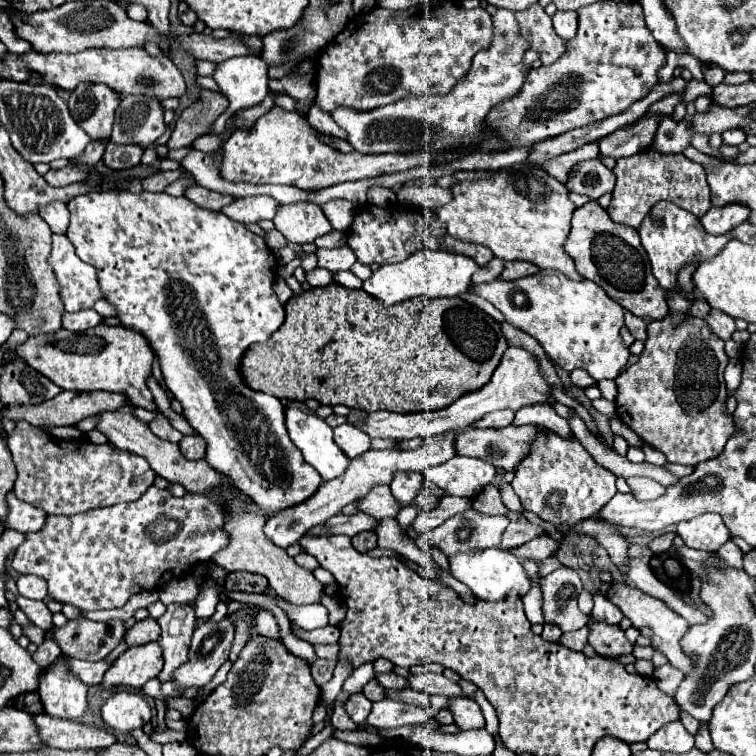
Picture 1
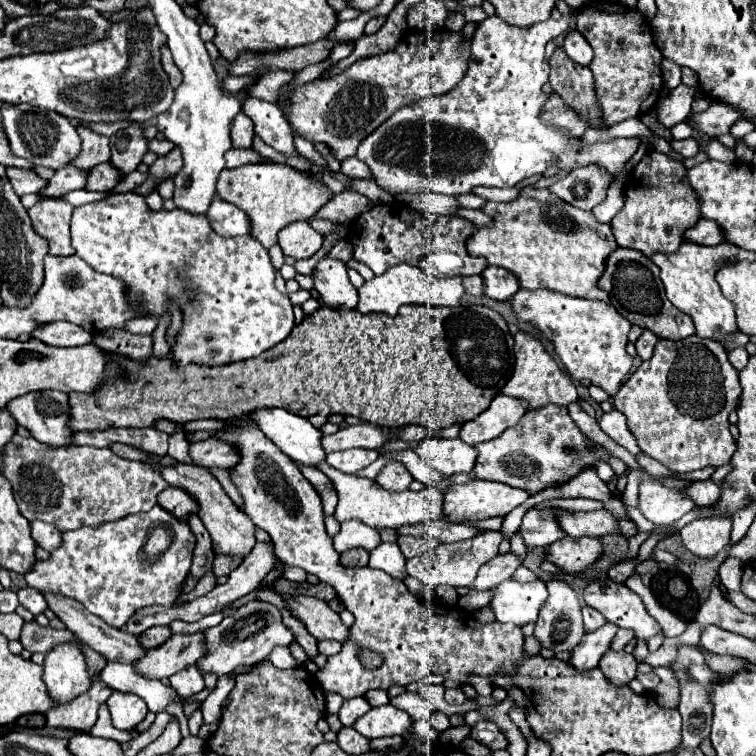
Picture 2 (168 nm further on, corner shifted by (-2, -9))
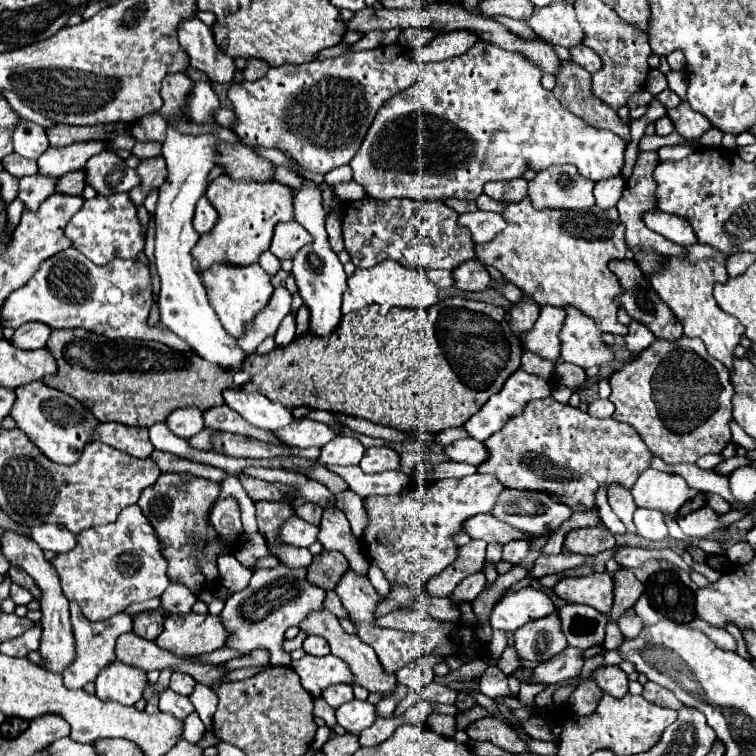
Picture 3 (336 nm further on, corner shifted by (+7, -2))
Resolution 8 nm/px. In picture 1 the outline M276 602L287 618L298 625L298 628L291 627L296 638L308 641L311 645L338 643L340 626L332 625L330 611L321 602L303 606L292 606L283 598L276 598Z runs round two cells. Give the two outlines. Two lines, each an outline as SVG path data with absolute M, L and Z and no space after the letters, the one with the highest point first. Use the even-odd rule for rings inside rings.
M276 598L276 602L285 611L287 618L296 622L298 629L313 630L331 624L330 611L321 602L303 606L292 606L283 598Z
M332 623L313 630L302 630L292 626L291 631L296 638L308 641L311 645L338 643L341 635L340 626L333 626Z

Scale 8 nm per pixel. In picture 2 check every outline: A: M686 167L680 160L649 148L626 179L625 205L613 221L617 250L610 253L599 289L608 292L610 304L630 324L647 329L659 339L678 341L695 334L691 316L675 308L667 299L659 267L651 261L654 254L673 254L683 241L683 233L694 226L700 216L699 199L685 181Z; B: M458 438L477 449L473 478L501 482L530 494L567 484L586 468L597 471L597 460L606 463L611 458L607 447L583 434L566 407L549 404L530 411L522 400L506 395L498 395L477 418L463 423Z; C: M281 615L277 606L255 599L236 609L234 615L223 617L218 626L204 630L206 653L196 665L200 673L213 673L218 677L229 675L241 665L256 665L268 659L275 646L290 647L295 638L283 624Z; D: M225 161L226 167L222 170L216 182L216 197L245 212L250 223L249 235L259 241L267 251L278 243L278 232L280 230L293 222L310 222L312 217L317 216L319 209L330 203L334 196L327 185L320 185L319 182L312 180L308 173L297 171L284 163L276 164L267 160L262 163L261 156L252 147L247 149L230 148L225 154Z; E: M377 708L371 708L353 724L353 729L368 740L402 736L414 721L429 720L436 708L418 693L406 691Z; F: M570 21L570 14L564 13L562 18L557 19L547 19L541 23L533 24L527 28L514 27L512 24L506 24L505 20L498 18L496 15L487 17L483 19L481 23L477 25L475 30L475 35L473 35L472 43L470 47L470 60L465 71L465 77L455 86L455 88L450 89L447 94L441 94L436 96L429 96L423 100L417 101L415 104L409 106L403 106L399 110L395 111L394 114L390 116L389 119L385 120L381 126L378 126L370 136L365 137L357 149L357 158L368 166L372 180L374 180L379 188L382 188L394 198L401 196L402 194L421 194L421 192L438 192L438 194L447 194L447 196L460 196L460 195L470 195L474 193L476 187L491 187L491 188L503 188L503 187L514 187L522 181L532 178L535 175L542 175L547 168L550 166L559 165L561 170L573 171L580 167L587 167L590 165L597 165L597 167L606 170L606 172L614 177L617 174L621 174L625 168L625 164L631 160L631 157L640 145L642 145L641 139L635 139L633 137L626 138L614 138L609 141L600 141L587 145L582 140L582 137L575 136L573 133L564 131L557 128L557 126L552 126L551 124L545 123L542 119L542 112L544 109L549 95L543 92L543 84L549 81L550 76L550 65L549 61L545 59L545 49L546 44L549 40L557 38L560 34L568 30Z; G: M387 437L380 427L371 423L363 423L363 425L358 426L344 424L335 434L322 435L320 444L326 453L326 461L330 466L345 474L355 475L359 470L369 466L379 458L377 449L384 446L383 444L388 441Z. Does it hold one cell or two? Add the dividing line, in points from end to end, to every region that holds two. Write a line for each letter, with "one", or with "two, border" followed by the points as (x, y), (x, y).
A: two, border (618, 247), (637, 249), (643, 255), (650, 258)
B: two, border (526, 409), (517, 423), (495, 438), (478, 443), (474, 447)
C: one
D: two, border (261, 163), (250, 163), (232, 168), (226, 167)
E: two, border (390, 703), (403, 709), (414, 720)
F: one
G: two, border (376, 449), (351, 447), (330, 451), (326, 454)

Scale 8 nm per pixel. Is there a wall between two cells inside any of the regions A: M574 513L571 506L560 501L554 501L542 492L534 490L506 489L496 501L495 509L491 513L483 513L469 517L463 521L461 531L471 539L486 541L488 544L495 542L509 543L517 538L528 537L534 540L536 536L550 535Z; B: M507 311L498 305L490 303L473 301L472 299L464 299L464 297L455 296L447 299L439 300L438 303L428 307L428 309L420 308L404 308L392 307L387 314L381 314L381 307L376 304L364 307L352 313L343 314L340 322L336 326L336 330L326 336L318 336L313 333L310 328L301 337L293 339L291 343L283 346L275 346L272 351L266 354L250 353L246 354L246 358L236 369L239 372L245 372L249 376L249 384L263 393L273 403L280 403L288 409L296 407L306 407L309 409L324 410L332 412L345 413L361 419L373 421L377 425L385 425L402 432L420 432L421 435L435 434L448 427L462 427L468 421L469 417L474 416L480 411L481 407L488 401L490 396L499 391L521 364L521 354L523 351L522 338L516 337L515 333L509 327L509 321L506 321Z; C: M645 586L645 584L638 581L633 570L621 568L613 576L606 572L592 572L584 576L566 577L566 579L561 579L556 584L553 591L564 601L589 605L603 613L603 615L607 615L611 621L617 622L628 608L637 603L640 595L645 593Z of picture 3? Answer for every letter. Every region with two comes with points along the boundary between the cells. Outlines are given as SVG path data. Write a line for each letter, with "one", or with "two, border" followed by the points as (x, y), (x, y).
A: two, border (490, 514), (500, 521), (532, 533), (535, 536)
B: one
C: two, border (613, 576), (613, 598), (608, 616)

